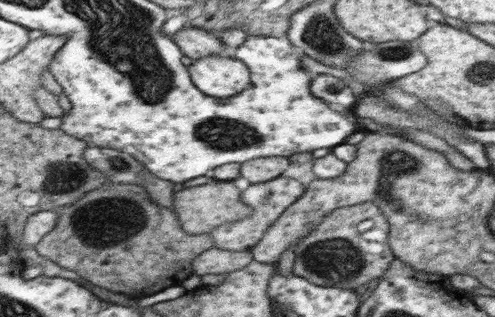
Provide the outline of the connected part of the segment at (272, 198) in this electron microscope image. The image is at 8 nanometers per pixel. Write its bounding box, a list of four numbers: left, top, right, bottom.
[207,177,304,251]

